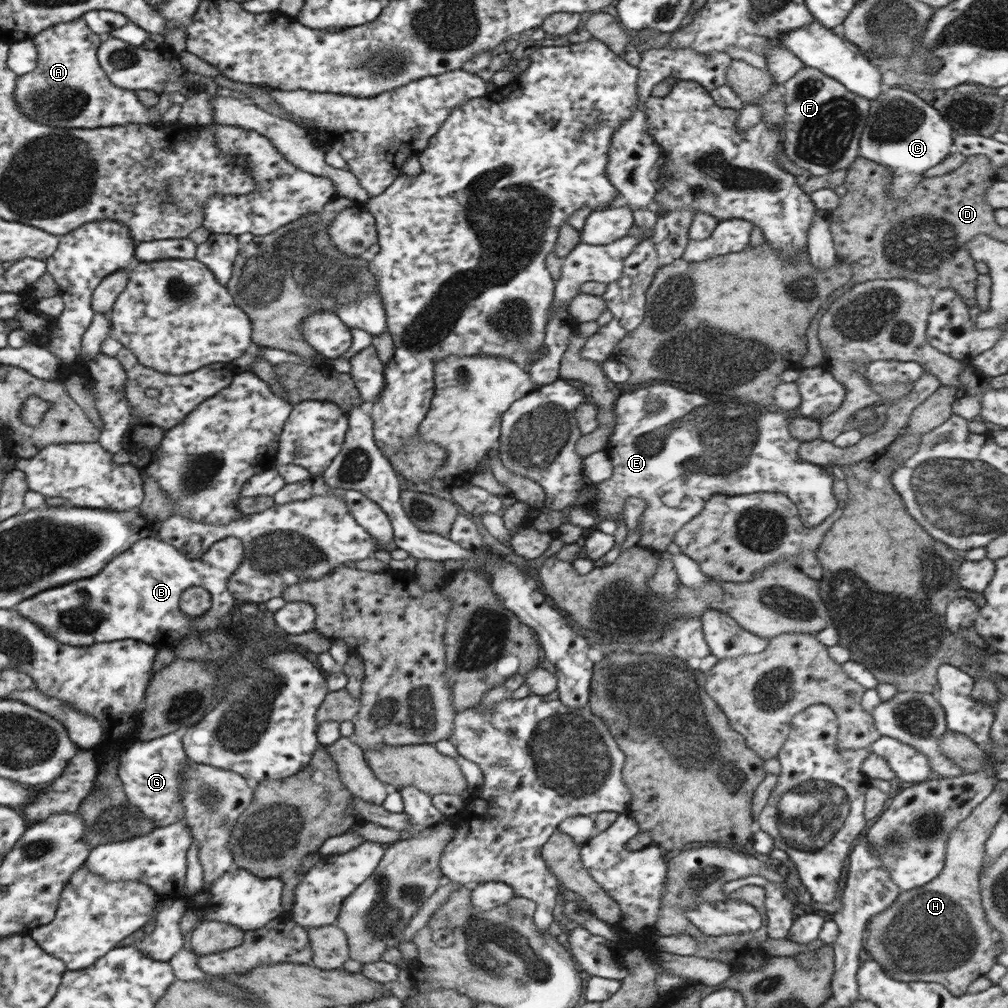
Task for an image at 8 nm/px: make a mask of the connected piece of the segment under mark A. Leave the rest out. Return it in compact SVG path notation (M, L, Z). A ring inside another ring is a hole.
M82 17L56 24L31 40L38 47L38 64L32 72L19 76L15 93L21 112L31 120L52 128L84 129L162 122L160 112L146 108L135 91L111 83L98 59L103 37L92 32Z

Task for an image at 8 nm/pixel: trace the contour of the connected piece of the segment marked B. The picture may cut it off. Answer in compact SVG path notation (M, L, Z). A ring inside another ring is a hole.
M153 535L137 540L124 556L116 556L100 574L40 592L16 604L14 609L60 643L88 646L136 639L172 650L186 636L218 627L218 622L230 614L236 602L228 580L243 560L244 544L238 537L226 537L214 543L204 556L190 559L175 545ZM196 585L211 593L211 608L199 618L189 618L182 609L182 593Z

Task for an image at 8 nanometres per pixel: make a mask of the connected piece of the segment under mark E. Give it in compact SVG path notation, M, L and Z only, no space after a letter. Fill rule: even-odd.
M648 386L638 388L630 393L620 394L614 405L616 412L616 428L611 432L606 451L612 461L613 473L608 480L593 485L596 491L596 501L591 507L596 520L604 518L622 519L628 498L640 498L646 501L646 507L638 519L640 541L637 545L654 549L656 552L668 550L674 535L684 524L702 508L706 501L716 494L726 496L752 495L752 492L775 492L785 494L798 507L802 523L806 527L816 526L838 508L838 498L835 496L834 481L828 468L802 462L797 456L798 441L788 429L788 424L794 418L794 411L766 409L752 404L722 404L720 408L702 406L708 400L694 392L684 392L674 386ZM646 402L662 402L662 410L654 413L646 411Z

